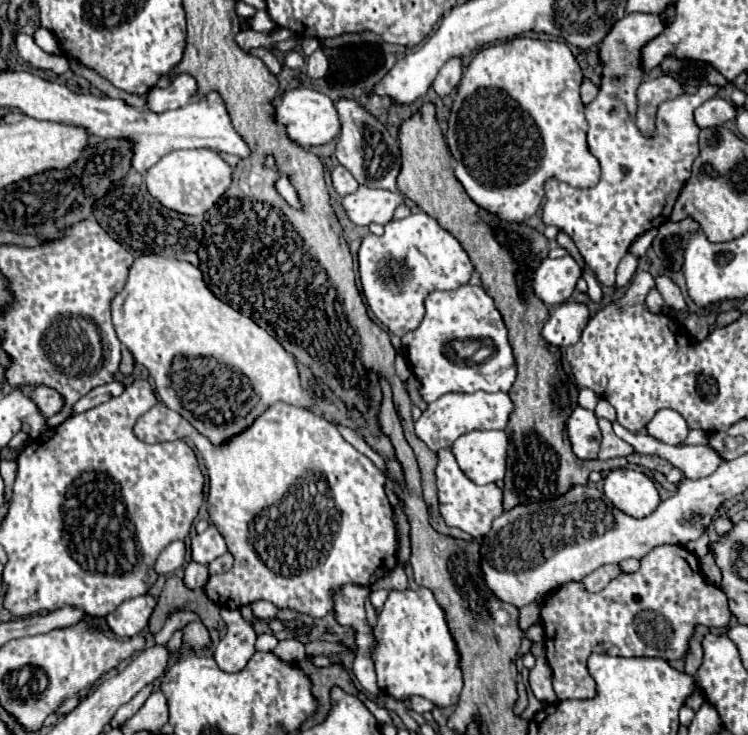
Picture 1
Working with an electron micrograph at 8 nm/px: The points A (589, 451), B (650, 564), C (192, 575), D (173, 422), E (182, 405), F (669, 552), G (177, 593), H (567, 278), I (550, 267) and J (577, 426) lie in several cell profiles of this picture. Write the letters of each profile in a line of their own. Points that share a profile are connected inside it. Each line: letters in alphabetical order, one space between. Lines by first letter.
A J
B F
C
D
E
G
H I

